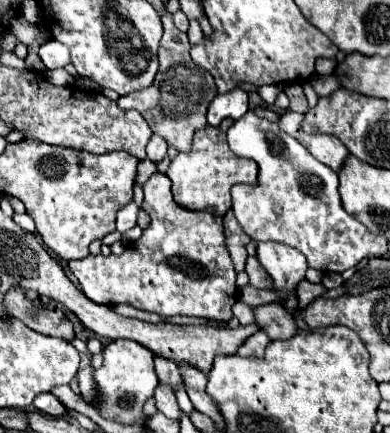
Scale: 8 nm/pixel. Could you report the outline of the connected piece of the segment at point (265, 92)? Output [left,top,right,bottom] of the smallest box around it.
[258,84,284,106]

